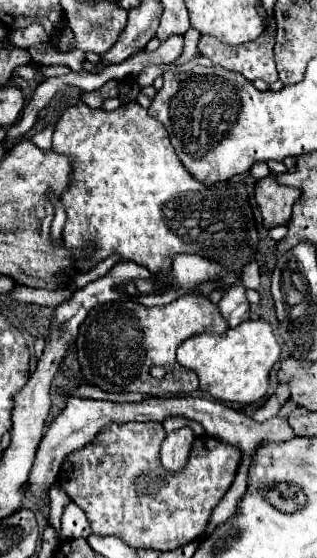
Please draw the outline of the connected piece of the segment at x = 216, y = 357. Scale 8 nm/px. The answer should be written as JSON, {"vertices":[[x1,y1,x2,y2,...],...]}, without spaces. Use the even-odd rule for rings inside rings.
{"vertices":[[243,321,235,329,221,335,195,335,183,341,177,349,181,367,191,369,199,377,201,391,227,403,255,403,265,397,269,387,269,371,277,363,281,345,267,321]]}

